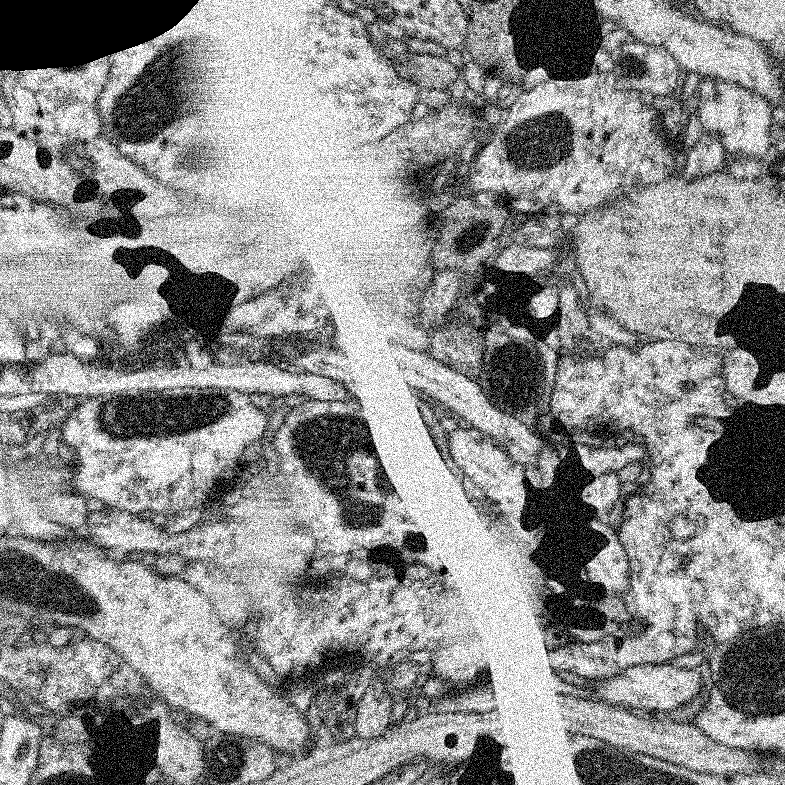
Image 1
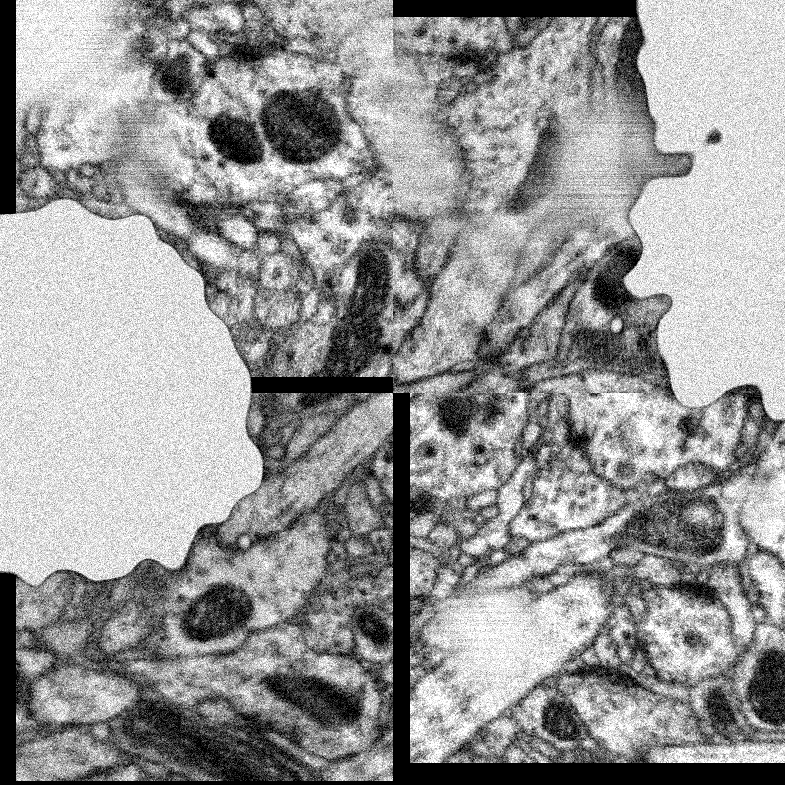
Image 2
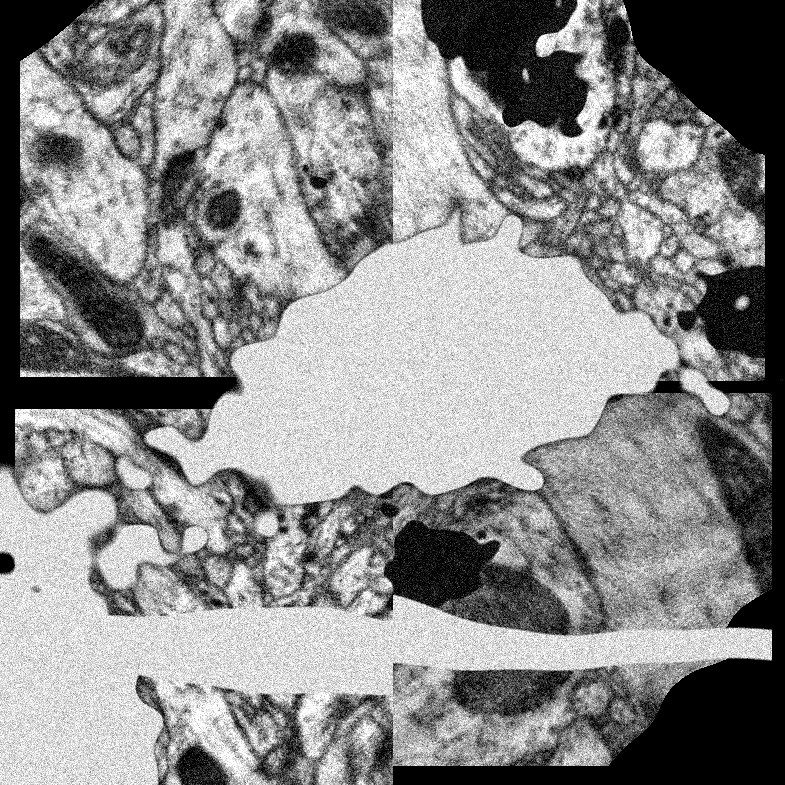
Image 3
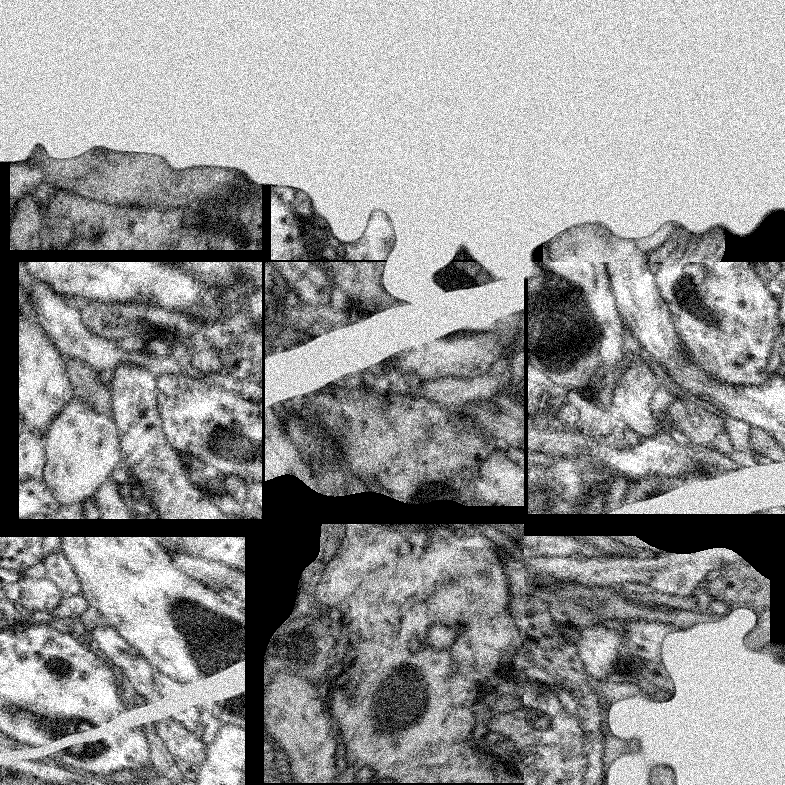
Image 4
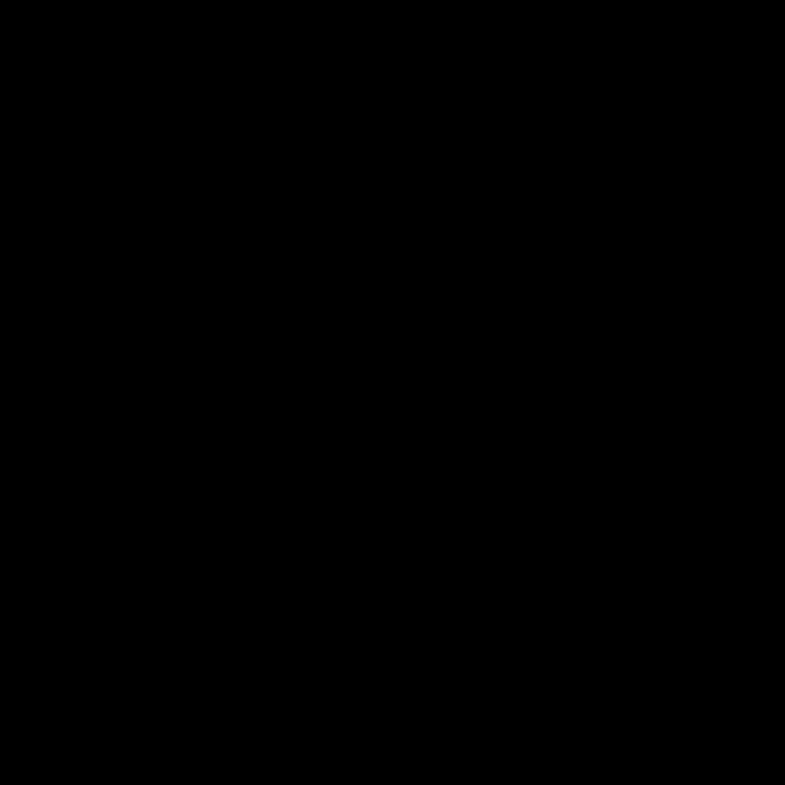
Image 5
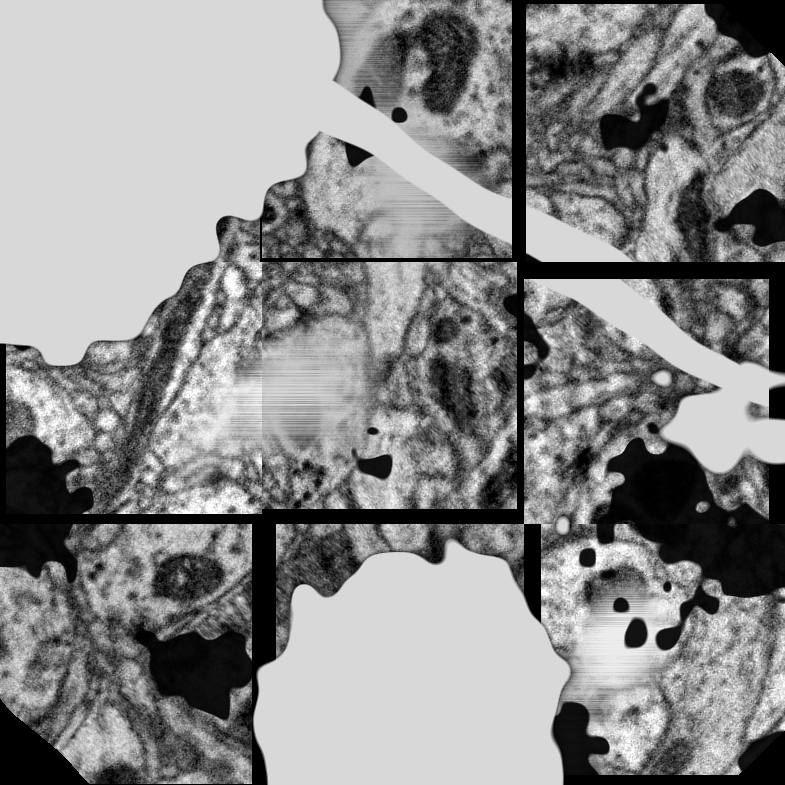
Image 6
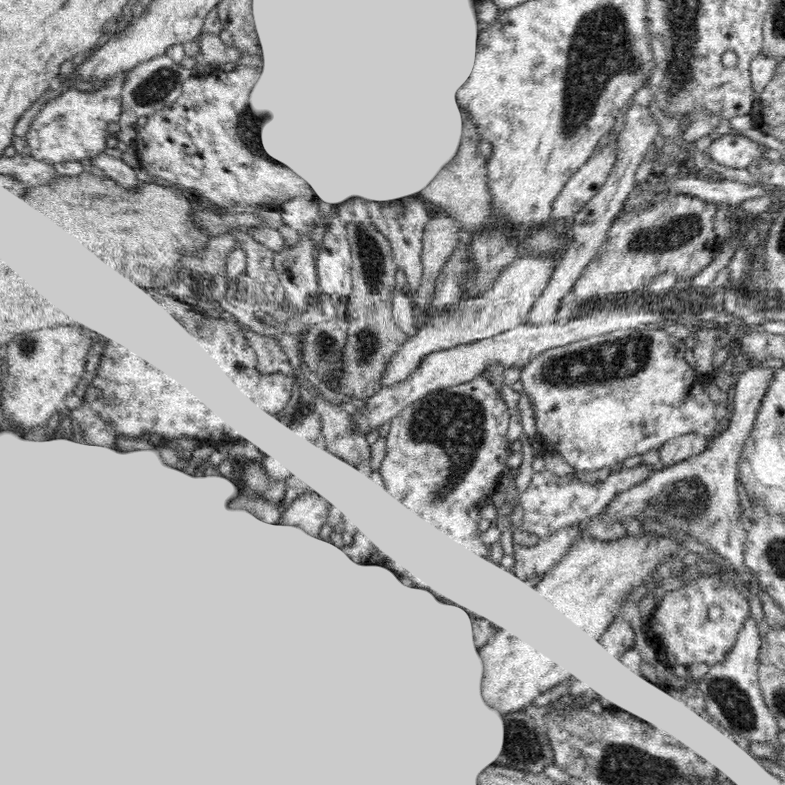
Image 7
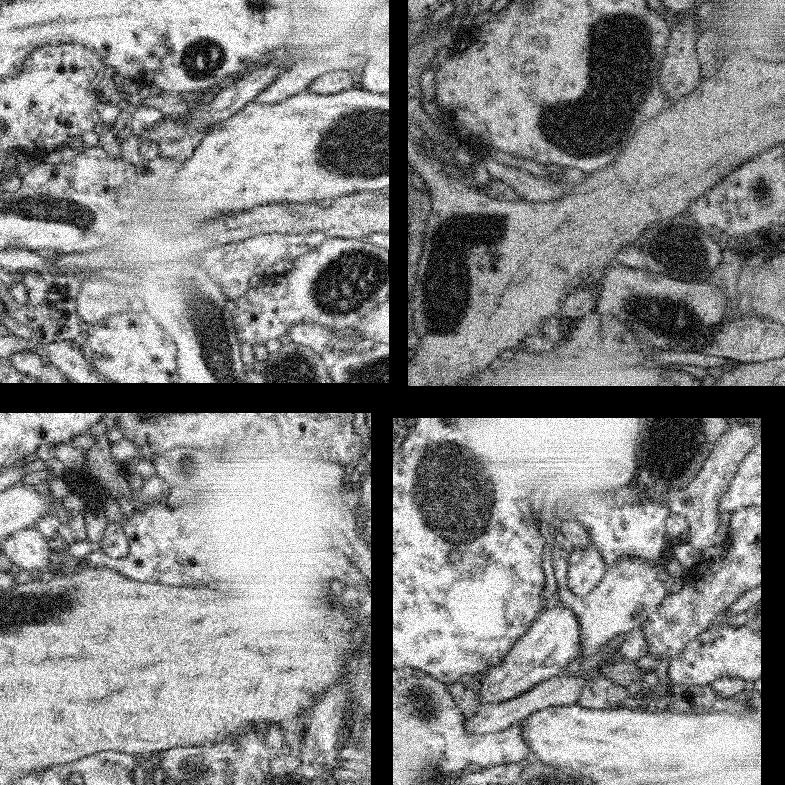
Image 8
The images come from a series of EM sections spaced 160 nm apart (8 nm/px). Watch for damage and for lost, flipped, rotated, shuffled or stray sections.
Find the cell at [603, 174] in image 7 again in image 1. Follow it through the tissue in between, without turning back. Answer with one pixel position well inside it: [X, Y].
[116, 175]

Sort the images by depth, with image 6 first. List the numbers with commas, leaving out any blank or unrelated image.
6, 2, 7, 1, 4, 8, 3

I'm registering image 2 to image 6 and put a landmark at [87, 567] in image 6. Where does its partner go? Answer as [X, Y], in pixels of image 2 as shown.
[723, 465]

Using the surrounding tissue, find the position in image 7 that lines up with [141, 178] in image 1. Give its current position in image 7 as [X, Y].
[637, 122]

